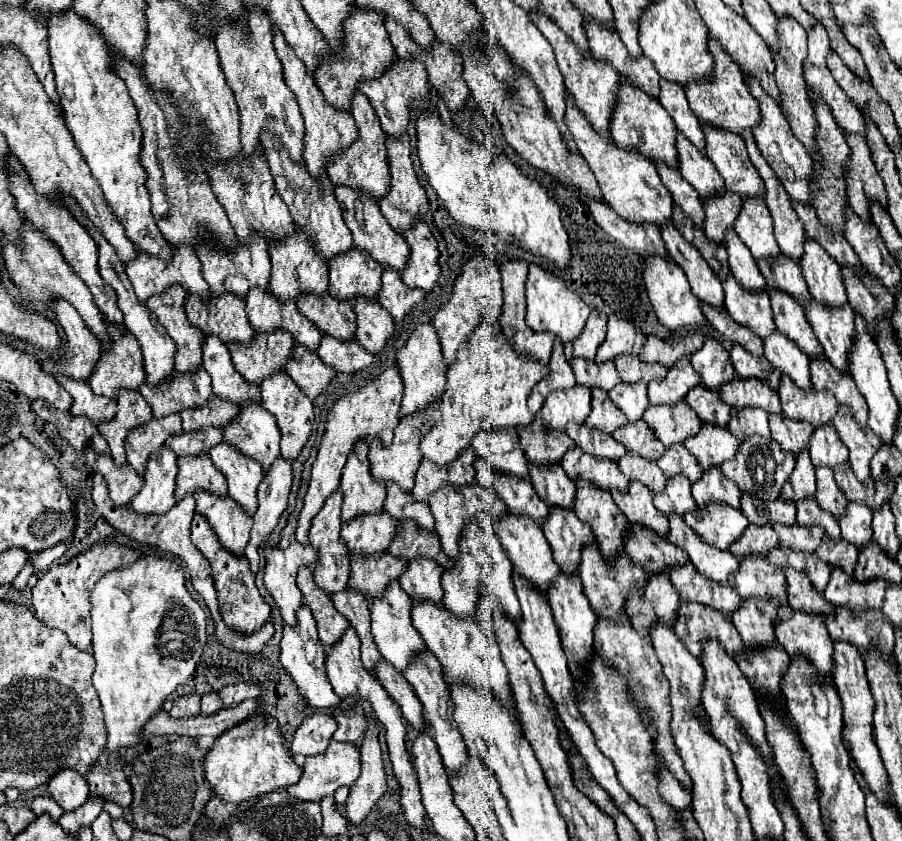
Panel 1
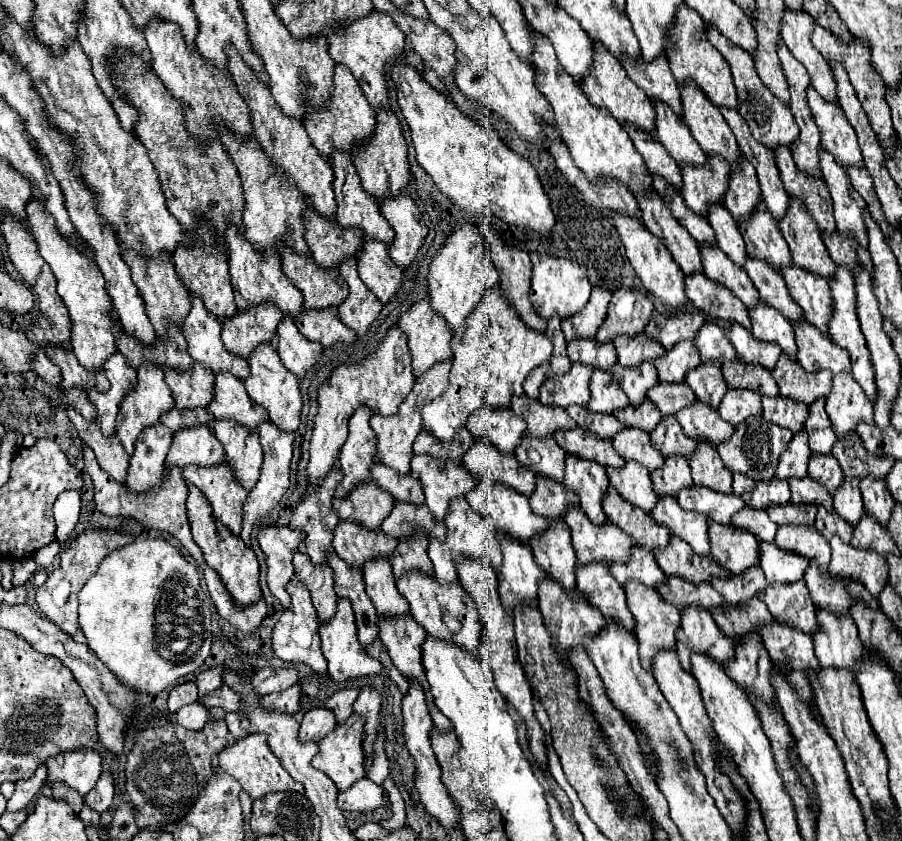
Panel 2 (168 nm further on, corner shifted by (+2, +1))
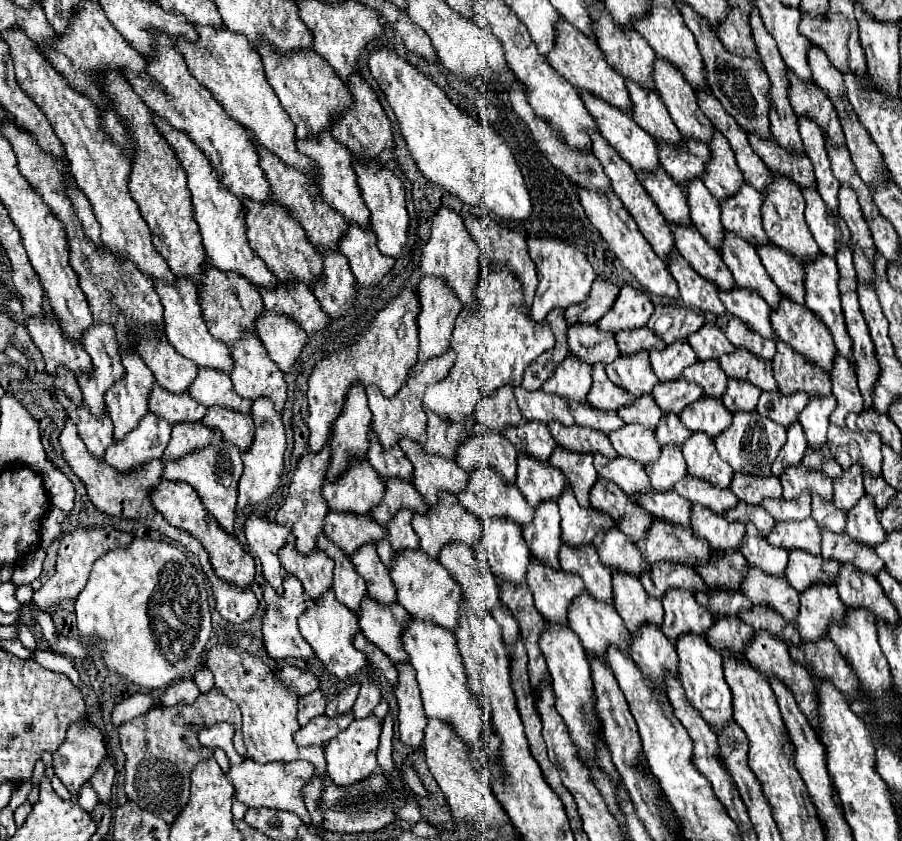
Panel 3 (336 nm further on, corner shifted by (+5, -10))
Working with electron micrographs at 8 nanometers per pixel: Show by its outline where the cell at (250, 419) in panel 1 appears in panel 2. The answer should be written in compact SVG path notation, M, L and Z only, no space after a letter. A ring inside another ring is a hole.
M230 373L216 375L216 393L208 411L216 419L228 419L242 425L250 433L258 433L260 423L268 421L268 413L248 397L244 383Z

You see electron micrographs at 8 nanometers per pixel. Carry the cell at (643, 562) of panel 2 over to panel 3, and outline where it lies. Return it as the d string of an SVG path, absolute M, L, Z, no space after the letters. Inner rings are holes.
M613 526L613 530L605 532L601 542L595 542L595 548L599 552L601 562L605 566L609 566L611 570L629 572L633 576L639 576L641 572L649 570L647 560L635 548L633 540L629 540L617 526Z

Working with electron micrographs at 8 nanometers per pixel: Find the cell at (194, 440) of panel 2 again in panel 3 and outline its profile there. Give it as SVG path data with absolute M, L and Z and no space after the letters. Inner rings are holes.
M175 424L165 458L179 458L217 442L221 442L221 434L205 424Z

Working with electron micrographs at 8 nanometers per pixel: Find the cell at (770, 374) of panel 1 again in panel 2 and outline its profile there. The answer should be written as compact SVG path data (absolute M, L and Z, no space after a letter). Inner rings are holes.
M736 323L730 327L730 343L734 345L740 361L756 363L770 371L774 369L778 357L782 355L782 349L778 345L756 341L748 329L744 329L742 325L736 325Z

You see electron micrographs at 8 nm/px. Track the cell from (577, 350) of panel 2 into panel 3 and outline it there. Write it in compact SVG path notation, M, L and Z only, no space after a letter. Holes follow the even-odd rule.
M597 324L569 326L567 340L569 340L569 352L581 360L587 360L589 364L597 362L609 364L619 356L613 336L609 336L609 332L601 332Z

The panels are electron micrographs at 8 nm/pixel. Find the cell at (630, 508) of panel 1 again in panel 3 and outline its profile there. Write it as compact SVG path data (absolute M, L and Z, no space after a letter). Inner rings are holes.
M593 454L595 456L595 470L599 472L599 476L615 482L619 488L623 488L623 492L635 500L637 492L649 492L651 484L649 484L649 476L643 470L643 464L637 464L637 460L629 460L629 458L613 458L613 460L605 460L605 456L601 454Z

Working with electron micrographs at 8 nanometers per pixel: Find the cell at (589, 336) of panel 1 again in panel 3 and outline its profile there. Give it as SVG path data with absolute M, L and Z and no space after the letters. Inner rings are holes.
M597 278L593 282L593 288L587 296L585 302L573 306L571 310L567 310L567 324L575 324L575 322L589 322L595 324L601 316L605 316L605 312L609 312L609 308L613 306L615 298L619 294L619 286L607 280ZM581 306L581 308L579 308ZM571 316L577 316L577 320L571 320Z

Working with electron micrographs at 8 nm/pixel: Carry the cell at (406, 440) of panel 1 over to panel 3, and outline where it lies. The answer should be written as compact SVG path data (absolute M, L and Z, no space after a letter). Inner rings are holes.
M449 348L443 356L435 356L433 360L425 360L425 362L415 362L413 368L409 370L409 380L405 382L405 386L401 386L401 390L393 396L387 398L381 394L381 390L377 386L369 386L367 388L367 400L369 400L369 408L373 412L373 430L377 432L383 448L391 448L395 442L399 442L399 438L411 438L411 440L421 440L423 432L425 432L425 424L427 424L427 416L423 412L423 394L427 390L429 384L443 380L451 366L455 362L455 352Z

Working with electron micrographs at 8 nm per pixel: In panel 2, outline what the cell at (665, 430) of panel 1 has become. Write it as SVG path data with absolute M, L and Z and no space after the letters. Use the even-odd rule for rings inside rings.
M686 383L656 385L648 391L648 399L660 409L664 417L676 415L680 409L686 409L688 405L694 405L696 401L696 397L692 395L692 389L688 389Z

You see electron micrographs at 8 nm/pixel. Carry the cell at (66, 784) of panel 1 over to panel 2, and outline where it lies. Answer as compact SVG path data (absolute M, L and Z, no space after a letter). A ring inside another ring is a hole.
M94 749L84 751L68 751L48 759L48 781L64 783L66 787L76 789L86 795L98 781L102 767L100 753Z

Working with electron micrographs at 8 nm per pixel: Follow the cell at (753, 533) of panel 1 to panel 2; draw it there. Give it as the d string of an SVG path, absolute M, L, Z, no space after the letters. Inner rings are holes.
M744 507L740 513L736 513L736 517L732 517L732 525L734 529L750 531L760 541L768 541L768 543L774 541L778 529L778 525L768 519L768 513L764 509L752 509L752 507Z

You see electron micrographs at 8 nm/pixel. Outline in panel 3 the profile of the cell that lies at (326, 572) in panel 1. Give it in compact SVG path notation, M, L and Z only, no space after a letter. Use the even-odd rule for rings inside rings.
M329 444L323 446L321 452L303 452L303 456L297 462L295 474L289 484L289 494L283 502L283 506L277 510L275 520L279 524L291 524L291 534L295 536L295 546L301 554L309 554L315 548L317 536L323 532L323 520L327 514L327 504L321 494L321 486L325 482L327 466L329 466Z

